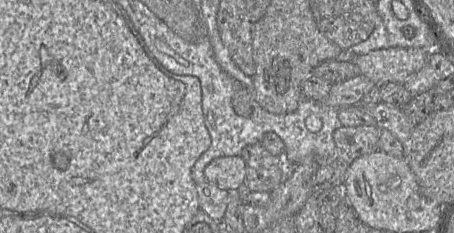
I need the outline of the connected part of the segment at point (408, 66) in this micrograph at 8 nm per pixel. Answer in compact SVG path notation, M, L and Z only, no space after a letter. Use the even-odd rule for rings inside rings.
M389 47L354 58L360 74L376 85L401 83L420 71L429 60L427 50L413 47Z

